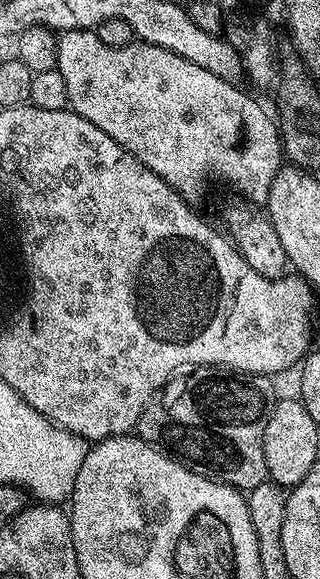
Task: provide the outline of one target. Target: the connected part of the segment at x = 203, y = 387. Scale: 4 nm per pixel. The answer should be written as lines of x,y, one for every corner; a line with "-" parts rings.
193,370
178,375
170,379
160,395
146,404
139,414
136,435
154,448
180,458
196,471
204,472
214,480
221,480
247,494
269,479
267,458
263,458
263,430
267,430
267,418
275,403
271,381
268,375
230,374
225,370

